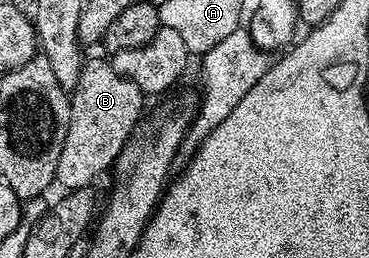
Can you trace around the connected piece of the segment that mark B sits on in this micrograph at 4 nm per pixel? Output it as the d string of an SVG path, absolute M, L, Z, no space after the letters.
M103 58L87 59L83 63L80 78L69 97L68 138L64 138L64 150L60 150L60 162L56 162L54 178L66 190L90 188L101 172L115 167L118 156L135 135L134 127L142 116L144 94L134 82L116 74L109 59Z

